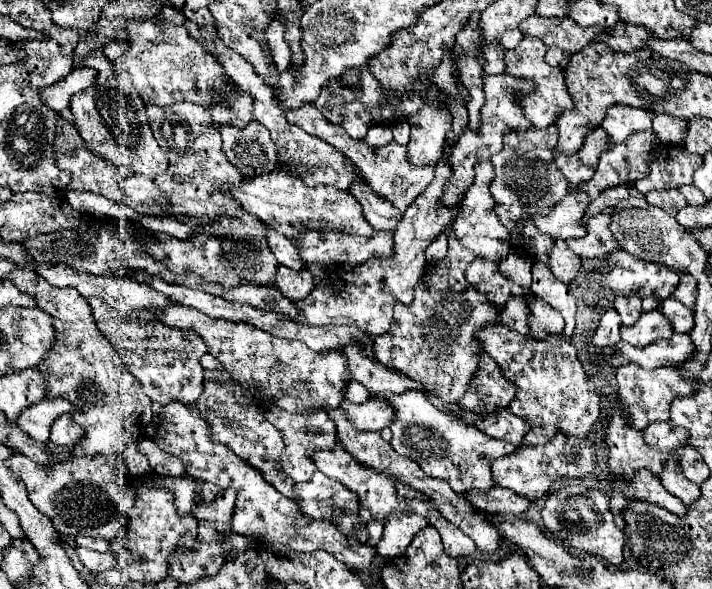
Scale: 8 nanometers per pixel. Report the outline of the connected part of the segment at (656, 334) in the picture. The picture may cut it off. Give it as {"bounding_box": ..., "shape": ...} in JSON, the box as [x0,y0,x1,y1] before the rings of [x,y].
{"bounding_box":[622,310,672,346],"shape":[[[658,310],[644,312],[634,326],[622,326],[622,340],[632,346],[650,346],[656,340],[670,338],[672,334],[672,324]]]}

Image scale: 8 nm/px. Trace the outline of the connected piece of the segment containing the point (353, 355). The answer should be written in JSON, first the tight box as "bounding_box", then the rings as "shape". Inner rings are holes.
{"bounding_box":[344,346,424,392],"shape":[[[348,346],[344,350],[348,358],[350,374],[356,382],[372,392],[404,392],[404,390],[424,390],[422,384],[408,380],[406,376],[388,370],[384,364],[368,358],[358,346]]]}

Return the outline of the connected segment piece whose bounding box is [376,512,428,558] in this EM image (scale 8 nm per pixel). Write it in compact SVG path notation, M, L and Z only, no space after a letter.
M396 514L386 518L384 534L380 542L376 544L376 552L384 558L394 558L398 554L406 552L406 546L410 546L414 534L418 534L422 528L426 528L428 522L424 516L404 516Z

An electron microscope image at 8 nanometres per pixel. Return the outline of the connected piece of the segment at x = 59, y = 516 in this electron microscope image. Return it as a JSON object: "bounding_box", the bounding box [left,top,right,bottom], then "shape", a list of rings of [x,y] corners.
{"bounding_box":[6,454,126,542],"shape":[[[12,454],[6,464],[26,484],[32,504],[52,520],[62,536],[86,534],[112,542],[126,528],[126,462],[120,454],[70,458],[64,464],[46,468],[22,454]]]}

